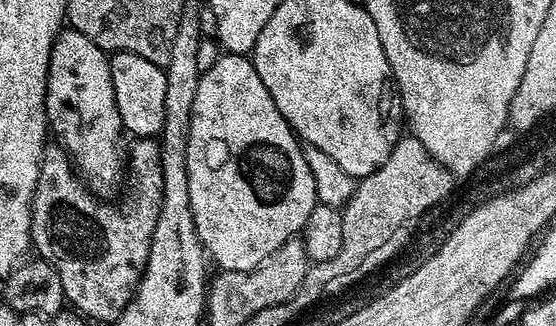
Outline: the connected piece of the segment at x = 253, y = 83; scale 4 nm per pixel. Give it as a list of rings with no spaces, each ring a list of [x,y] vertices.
[[[224,52],[217,59],[217,63],[213,63],[213,67],[209,67],[209,71],[200,73],[197,95],[193,98],[193,115],[189,119],[189,151],[187,152],[189,203],[193,211],[193,223],[197,227],[199,241],[203,244],[204,254],[212,262],[215,260],[219,264],[220,270],[248,273],[253,267],[257,267],[265,259],[269,259],[269,255],[273,255],[273,251],[277,251],[277,247],[281,247],[281,243],[302,234],[303,228],[306,227],[306,220],[309,219],[310,212],[317,204],[313,175],[309,172],[309,163],[305,163],[303,150],[304,146],[295,136],[295,132],[291,130],[290,123],[283,118],[281,111],[277,111],[277,103],[273,103],[273,95],[269,95],[265,83],[261,83],[261,75],[257,75],[255,64],[252,63],[250,56],[242,53]]]

